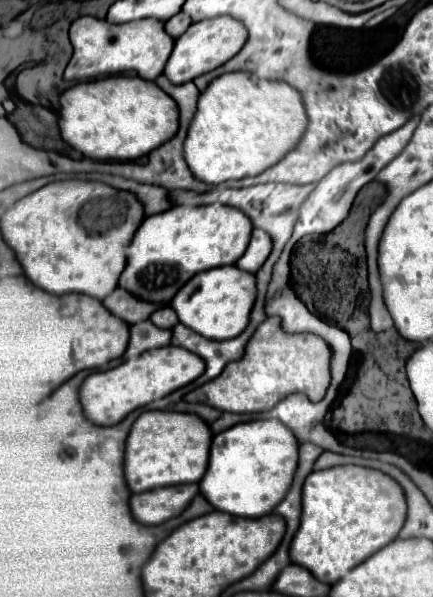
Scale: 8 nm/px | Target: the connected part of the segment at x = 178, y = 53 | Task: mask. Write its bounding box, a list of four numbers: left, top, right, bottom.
[164,16,248,84]

